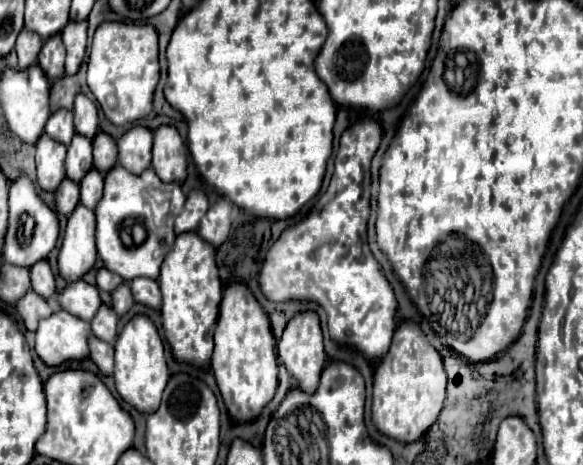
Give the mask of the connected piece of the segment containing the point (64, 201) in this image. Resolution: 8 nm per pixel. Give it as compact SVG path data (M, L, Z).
M65 178L55 192L55 204L57 204L57 212L69 216L79 204L79 184Z

